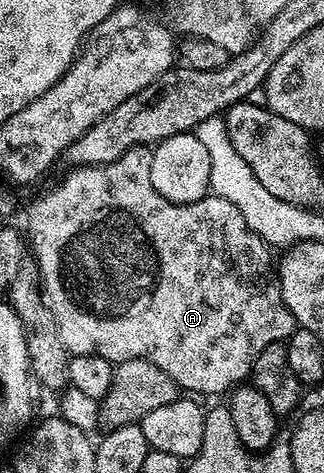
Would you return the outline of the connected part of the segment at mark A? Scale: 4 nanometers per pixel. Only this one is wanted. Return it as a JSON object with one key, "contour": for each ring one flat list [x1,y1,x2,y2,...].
{"contour":[[145,145,132,146,124,151,122,155,114,162,108,162,106,165,80,165,69,170,71,172,63,181,55,183,51,189,46,189,34,202,30,205,30,237,28,233,28,245,34,248,32,260,38,265,38,275,42,287,42,298,46,301,46,306,50,309,50,316,56,319,56,331,60,331,60,339,64,343,67,353,71,355,100,355,104,359,112,362,127,361,128,359,145,359,148,363,156,363,156,367,160,367,160,371,164,371,178,384,179,390,186,391,191,389,194,393,223,393,229,394,235,387,243,384,253,374,254,364,256,363,256,355,260,355,260,351,264,351,264,347,268,347,277,341,285,343,291,335,294,334,296,322,292,311,288,311,288,307,282,298,280,283,278,282,278,274,276,272,276,261,270,253,271,246,262,240,260,235,256,235,256,231,252,231,252,227,248,227,248,223,244,219,244,215,240,215,240,211,236,211,236,207,232,203,228,203,228,199,223,197,215,197,207,195,193,201,187,205,177,205,168,199,164,199,164,195,160,195,160,191,156,191,156,187,152,187,152,152]]}

